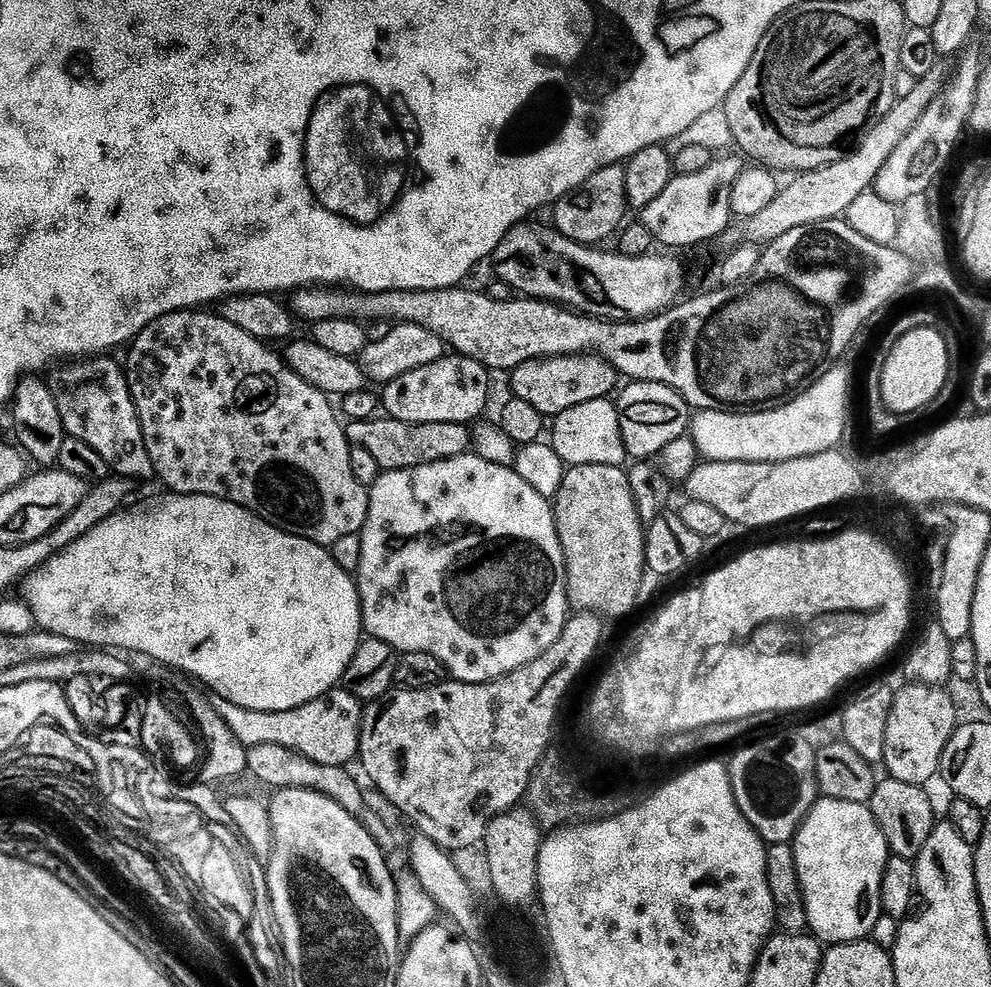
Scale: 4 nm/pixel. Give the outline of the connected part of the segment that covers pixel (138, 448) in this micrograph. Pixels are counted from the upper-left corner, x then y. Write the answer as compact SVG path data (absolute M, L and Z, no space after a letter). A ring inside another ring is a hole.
M104 354L80 358L57 374L54 393L61 426L67 435L102 454L115 475L125 478L149 475L152 472L152 459L144 445L140 419L128 389L128 377L121 365L119 368L108 359L112 358Z

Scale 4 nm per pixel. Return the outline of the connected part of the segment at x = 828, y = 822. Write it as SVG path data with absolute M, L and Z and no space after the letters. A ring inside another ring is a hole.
M817 799L800 821L791 845L800 893L804 896L804 910L808 915L808 928L829 945L849 944L852 940L861 939L866 932L864 907L871 896L873 899L874 894L879 893L880 875L890 855L886 838L872 817L871 807L841 800Z

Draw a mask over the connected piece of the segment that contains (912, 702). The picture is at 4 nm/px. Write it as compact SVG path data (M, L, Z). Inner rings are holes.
M915 682L905 685L892 697L892 709L886 722L882 768L893 780L924 786L931 776L937 775L944 746L958 726L956 704L943 687Z

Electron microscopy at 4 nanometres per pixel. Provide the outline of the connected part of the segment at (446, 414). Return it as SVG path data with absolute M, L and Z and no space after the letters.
M446 354L438 362L430 362L430 366L422 366L418 370L410 370L406 374L402 374L402 378L394 378L389 384L383 385L382 392L384 392L384 408L389 417L394 420L401 420L407 424L425 424L426 422L434 422L441 424L442 422L450 422L451 424L465 424L469 425L471 419L473 422L479 421L480 415L484 412L484 407L488 404L488 376L490 376L489 369L485 368L483 364L479 364L476 360L471 360L468 356L459 354Z

